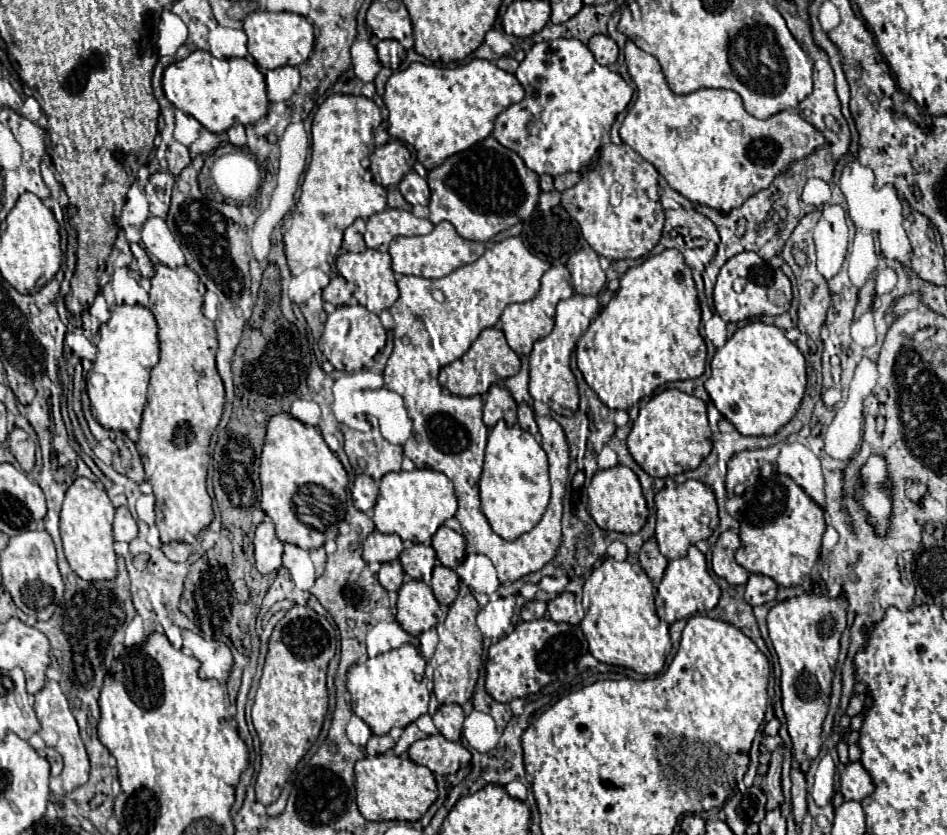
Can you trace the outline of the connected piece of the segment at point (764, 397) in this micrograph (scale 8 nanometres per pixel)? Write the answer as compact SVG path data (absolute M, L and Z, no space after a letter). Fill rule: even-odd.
M762 321L740 327L712 359L712 375L704 383L716 409L742 433L742 435L774 435L782 429L800 409L806 393L806 359L798 351L796 343L788 341L784 331Z

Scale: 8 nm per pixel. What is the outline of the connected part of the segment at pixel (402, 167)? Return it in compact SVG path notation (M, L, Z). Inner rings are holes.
M388 141L370 155L370 173L382 187L394 187L400 179L412 171L414 157L402 141Z

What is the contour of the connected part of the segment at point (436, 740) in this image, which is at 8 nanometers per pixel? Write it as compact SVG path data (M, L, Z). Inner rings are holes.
M440 733L412 743L408 755L416 765L424 765L438 775L456 773L460 767L466 767L472 757L462 743L448 741Z

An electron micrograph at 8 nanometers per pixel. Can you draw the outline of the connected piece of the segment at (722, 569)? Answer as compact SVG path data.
M726 531L718 537L712 549L712 569L718 577L726 579L730 585L746 585L748 575L750 575L734 559L734 553L738 547L740 547L738 535L734 531Z

